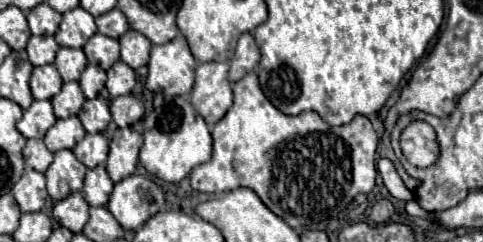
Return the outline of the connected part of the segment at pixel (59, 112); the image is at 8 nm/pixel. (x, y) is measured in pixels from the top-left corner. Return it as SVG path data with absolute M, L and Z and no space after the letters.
M72 81L72 83L64 83L62 91L52 97L52 107L54 107L56 117L72 117L72 115L78 115L84 101L86 99L82 95L80 85Z

